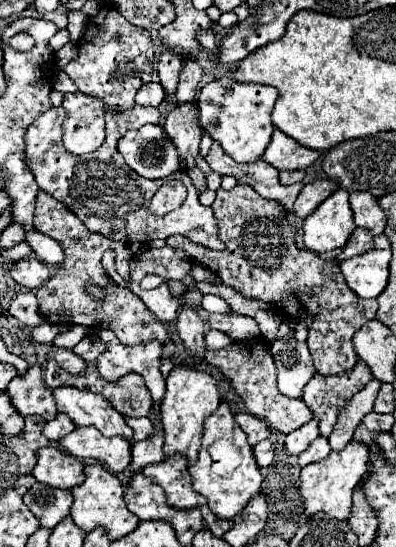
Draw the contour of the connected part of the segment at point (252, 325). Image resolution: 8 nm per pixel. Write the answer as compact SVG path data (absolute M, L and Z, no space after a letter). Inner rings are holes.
M214 313L210 315L208 323L214 329L222 329L222 333L226 333L228 337L232 337L234 341L244 341L244 339L252 339L256 335L260 335L258 323L252 317L244 317L244 315L220 315Z

